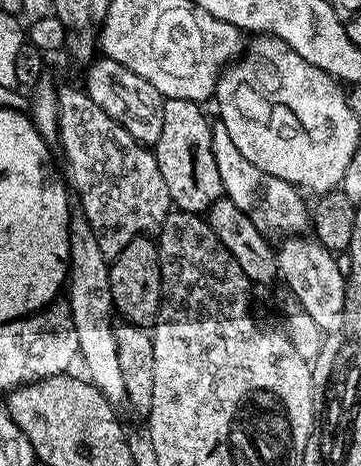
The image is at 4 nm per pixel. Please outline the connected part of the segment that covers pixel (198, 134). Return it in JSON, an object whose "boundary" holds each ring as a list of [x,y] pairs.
{"boundary":[[[166,99],[161,136],[157,136],[153,147],[157,168],[161,168],[165,188],[169,188],[172,207],[197,215],[210,210],[218,198],[224,197],[221,172],[217,172],[217,159],[213,157],[212,123],[207,122],[203,109],[200,103],[193,100]]]}

